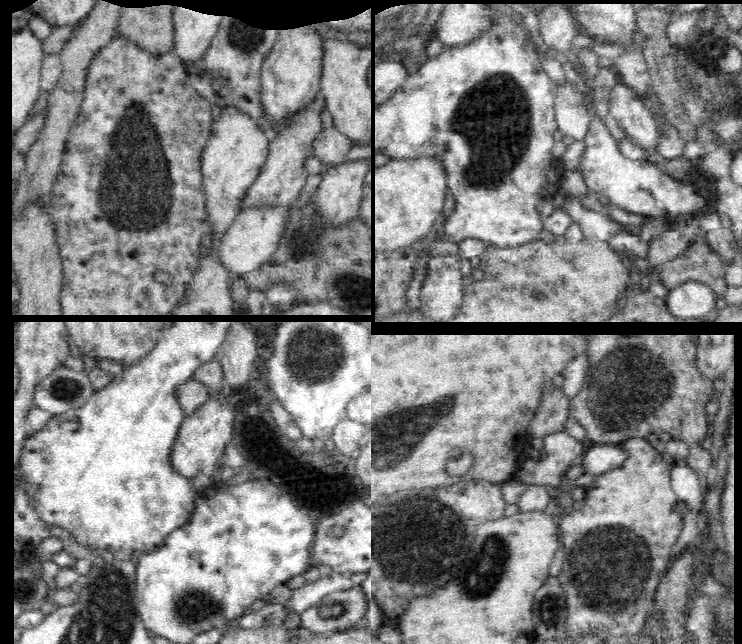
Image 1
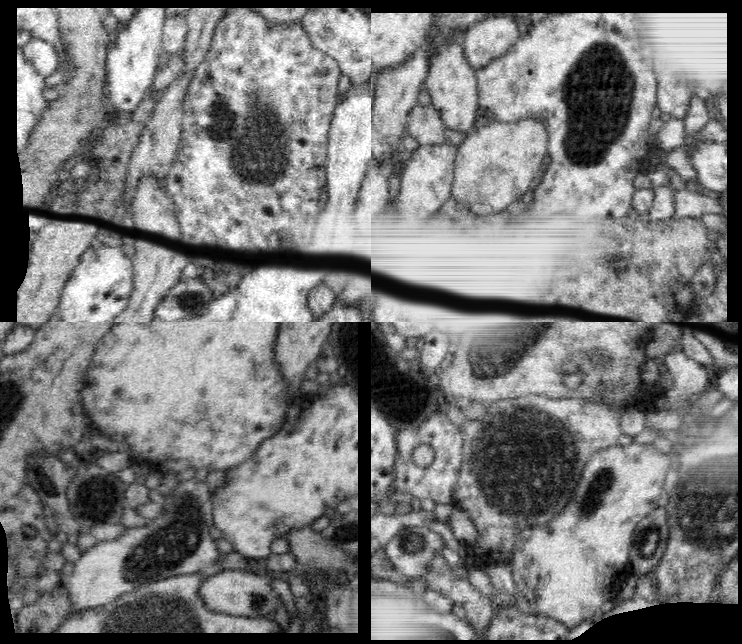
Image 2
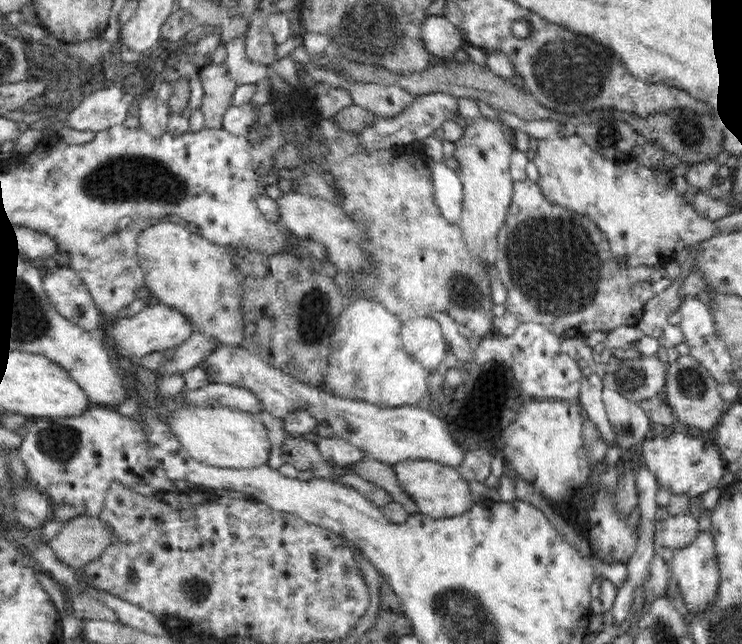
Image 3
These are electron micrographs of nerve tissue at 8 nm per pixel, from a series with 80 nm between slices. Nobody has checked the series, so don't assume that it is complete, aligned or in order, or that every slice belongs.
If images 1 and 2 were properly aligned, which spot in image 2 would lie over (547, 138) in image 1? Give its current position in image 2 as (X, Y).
(643, 116)

